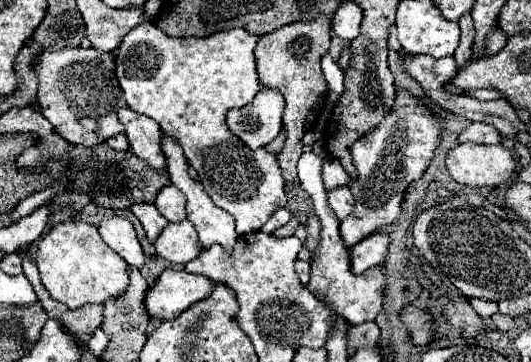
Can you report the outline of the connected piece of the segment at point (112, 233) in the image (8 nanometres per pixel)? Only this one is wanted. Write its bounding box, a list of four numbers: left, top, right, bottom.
[99,215,143,267]

